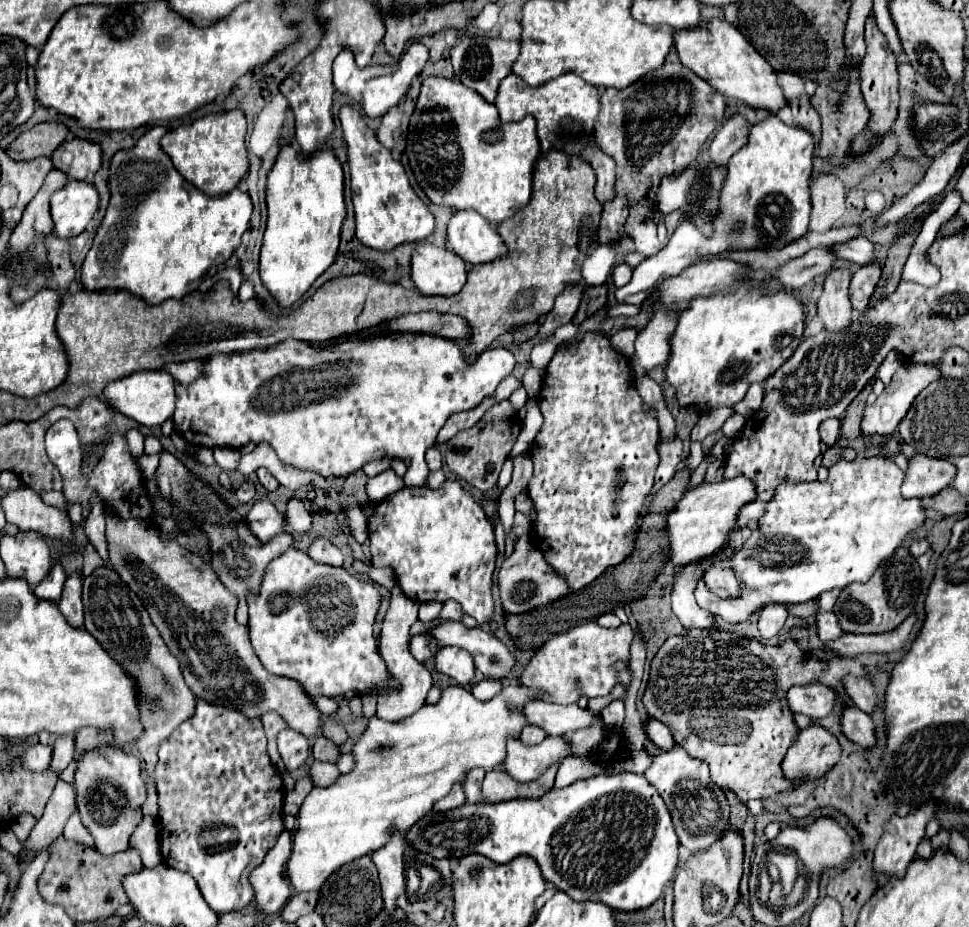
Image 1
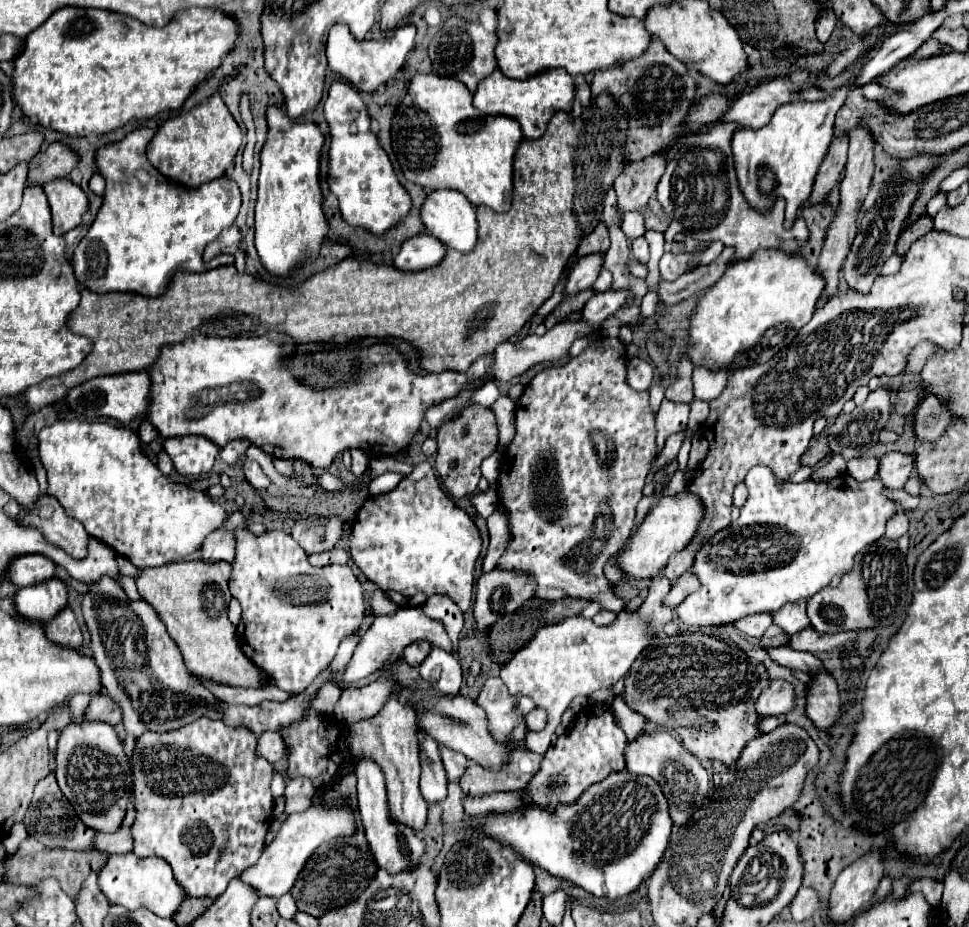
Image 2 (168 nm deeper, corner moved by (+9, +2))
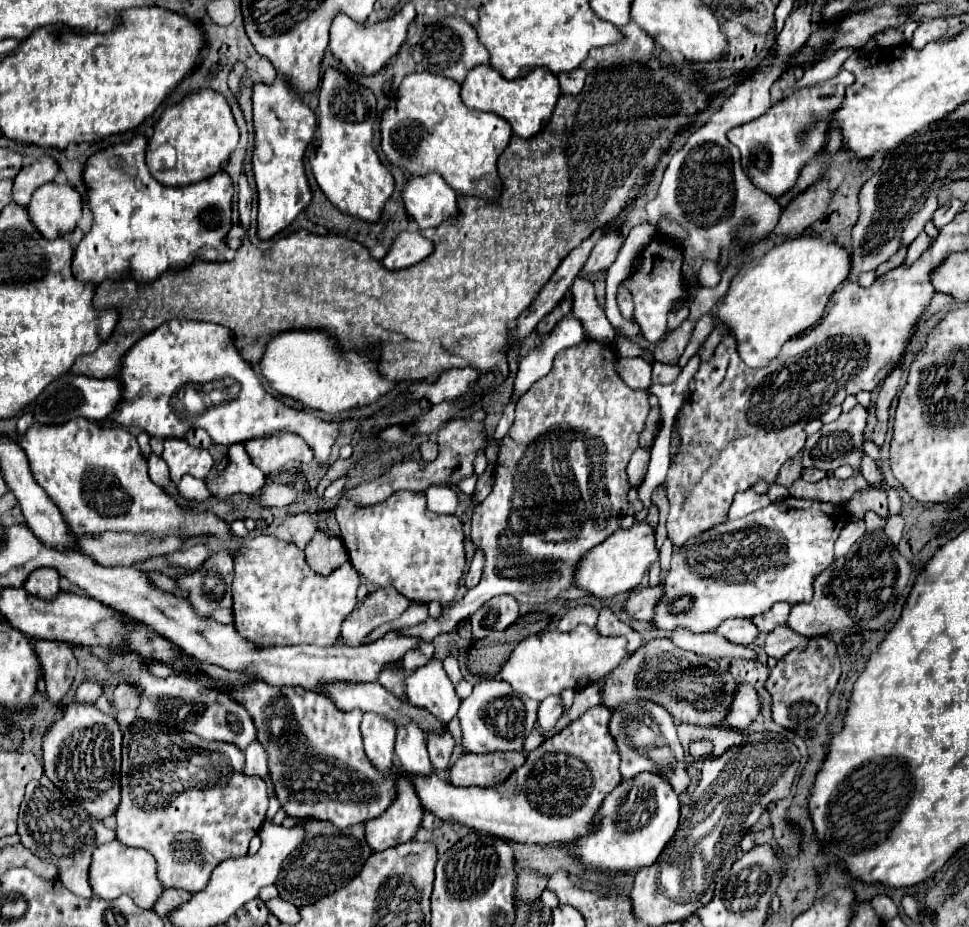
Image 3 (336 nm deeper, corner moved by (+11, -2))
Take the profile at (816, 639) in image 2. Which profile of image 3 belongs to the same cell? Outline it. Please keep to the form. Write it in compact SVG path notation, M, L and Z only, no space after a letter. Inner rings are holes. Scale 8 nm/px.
M782 626L778 630L772 630L766 638L766 644L764 644L764 650L770 658L784 658L790 650L794 648L800 648L800 646L808 646L808 640L806 636L800 636L800 634L794 634L788 626Z

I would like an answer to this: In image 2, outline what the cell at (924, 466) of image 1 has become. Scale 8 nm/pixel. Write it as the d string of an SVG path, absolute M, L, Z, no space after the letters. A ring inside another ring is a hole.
M886 452L884 456L880 456L878 478L886 488L898 490L898 488L904 488L906 480L914 470L916 470L916 464L912 456L906 456L900 452Z

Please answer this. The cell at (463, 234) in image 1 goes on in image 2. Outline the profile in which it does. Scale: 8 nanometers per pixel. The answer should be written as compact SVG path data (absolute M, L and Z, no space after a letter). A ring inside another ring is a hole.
M432 190L426 194L426 200L420 208L420 218L426 226L426 230L438 238L442 244L446 244L448 248L460 250L460 252L470 252L476 244L478 238L478 222L476 222L476 212L474 206L470 206L468 198L464 198L462 194L458 194L456 190Z

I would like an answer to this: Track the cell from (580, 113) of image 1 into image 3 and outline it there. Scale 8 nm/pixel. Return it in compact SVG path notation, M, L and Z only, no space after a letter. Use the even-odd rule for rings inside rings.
M476 66L470 70L462 84L462 102L468 108L482 110L482 112L494 112L510 122L512 130L520 138L532 138L548 124L548 118L552 116L552 110L562 96L560 82L556 74L550 70L532 70L524 78L506 80L502 78L492 66Z

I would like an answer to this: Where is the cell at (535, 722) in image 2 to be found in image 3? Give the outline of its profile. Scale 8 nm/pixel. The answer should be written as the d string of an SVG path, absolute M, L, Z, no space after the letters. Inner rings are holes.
M546 698L540 702L538 708L538 726L542 730L554 728L558 718L562 716L562 700L560 698Z

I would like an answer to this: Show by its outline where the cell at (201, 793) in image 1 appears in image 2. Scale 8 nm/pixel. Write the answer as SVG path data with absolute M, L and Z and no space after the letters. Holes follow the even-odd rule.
M200 718L180 730L176 740L136 740L132 754L136 818L132 824L132 852L146 858L158 856L172 866L174 880L188 896L218 898L228 882L244 868L252 866L262 850L268 824L272 822L274 798L270 782L274 768L256 756L256 736L244 728L230 728L220 720Z

